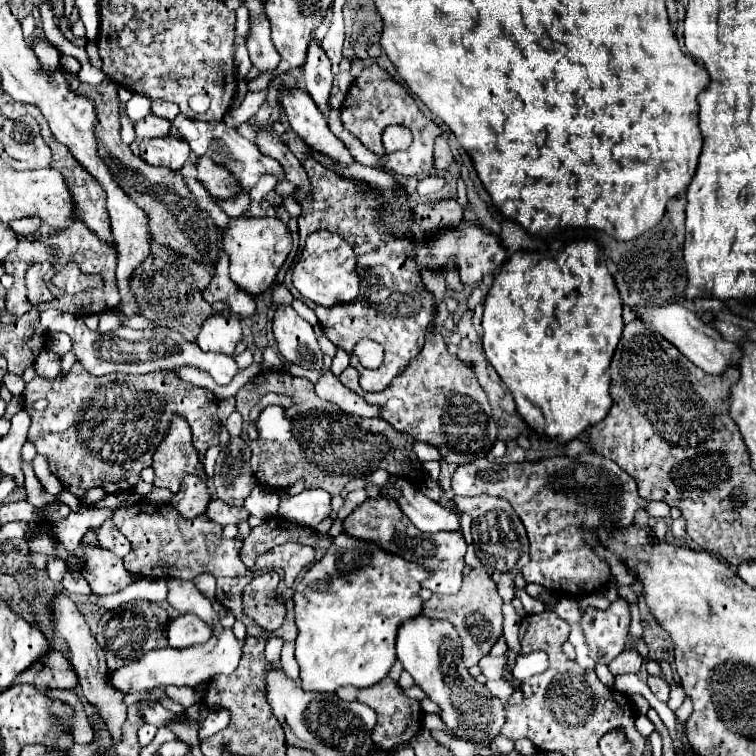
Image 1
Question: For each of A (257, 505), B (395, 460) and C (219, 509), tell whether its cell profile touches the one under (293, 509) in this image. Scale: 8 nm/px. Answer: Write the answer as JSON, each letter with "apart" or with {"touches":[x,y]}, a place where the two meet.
{"A":{"touches":[278,505]},"B":{"touches":[320,488]},"C":"apart"}

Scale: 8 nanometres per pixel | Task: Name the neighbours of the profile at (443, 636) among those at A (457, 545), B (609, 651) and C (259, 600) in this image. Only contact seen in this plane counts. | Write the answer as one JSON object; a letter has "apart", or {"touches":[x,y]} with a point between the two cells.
{"A":"apart","B":"apart","C":"apart"}

